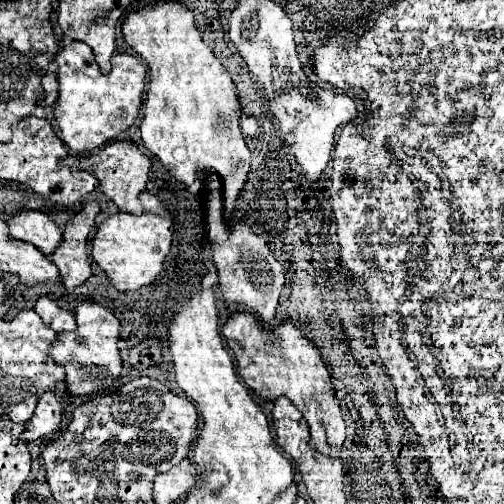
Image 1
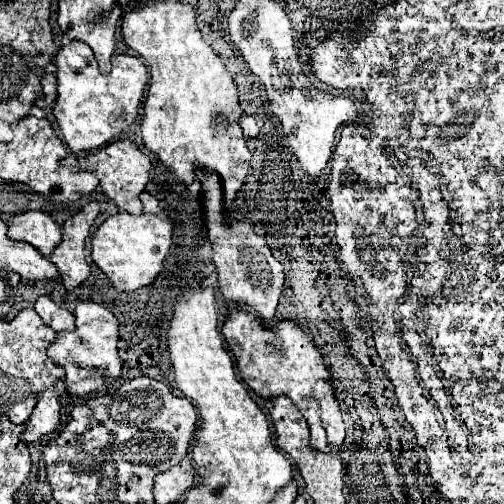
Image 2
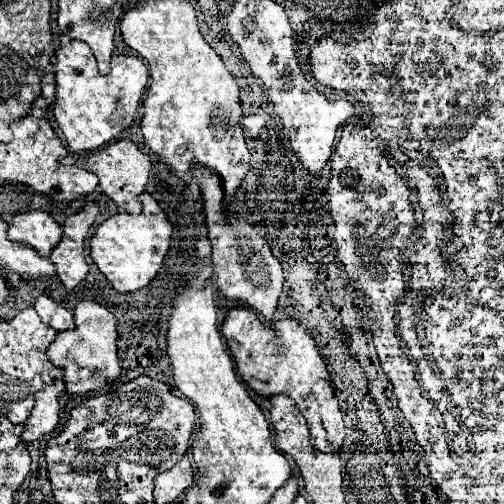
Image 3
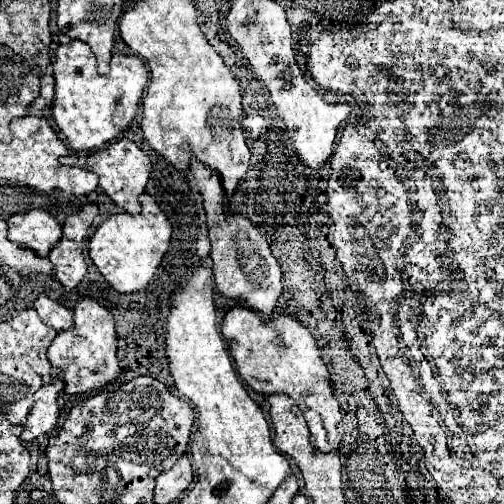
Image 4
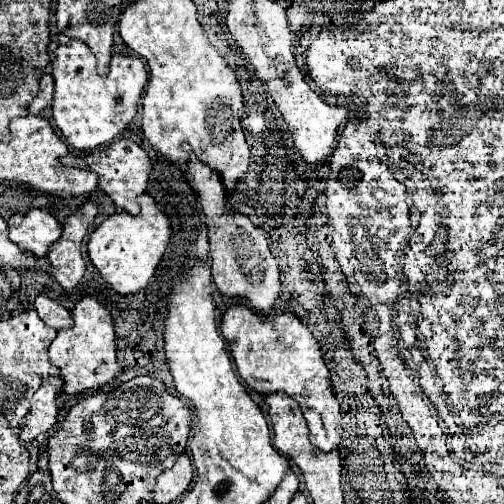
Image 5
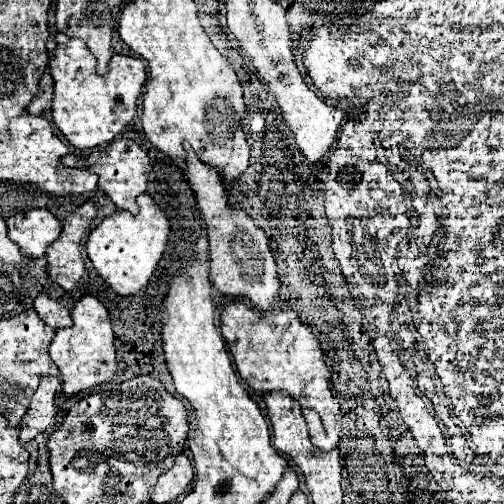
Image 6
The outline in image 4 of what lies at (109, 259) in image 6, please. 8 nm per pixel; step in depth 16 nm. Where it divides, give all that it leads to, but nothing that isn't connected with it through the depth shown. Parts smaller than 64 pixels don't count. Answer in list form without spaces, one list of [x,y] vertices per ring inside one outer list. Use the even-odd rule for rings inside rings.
[[[146,192],[140,194],[140,204],[142,212],[138,216],[126,212],[114,214],[104,220],[90,238],[90,258],[116,292],[136,292],[144,288],[144,284],[148,284],[158,272],[162,258],[170,246],[172,224],[168,216]]]

